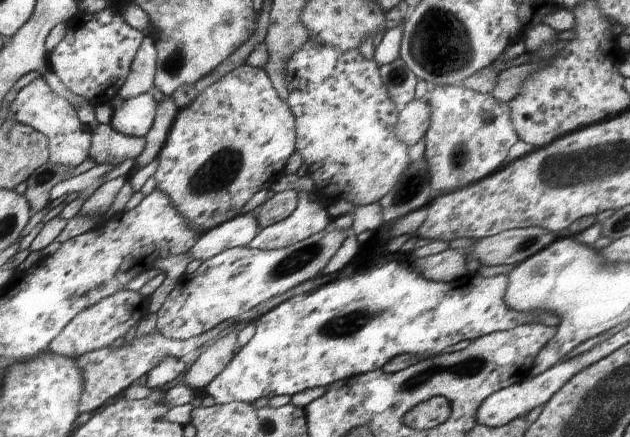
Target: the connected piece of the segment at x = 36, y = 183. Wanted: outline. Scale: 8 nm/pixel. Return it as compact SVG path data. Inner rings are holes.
M50 161L38 167L26 181L28 188L24 195L30 207L30 216L34 216L43 209L46 203L50 202L49 192L58 183L67 180L67 178L74 178L74 175L82 174L82 171L84 171L84 165L80 165L80 169L72 168L67 172L64 165Z

